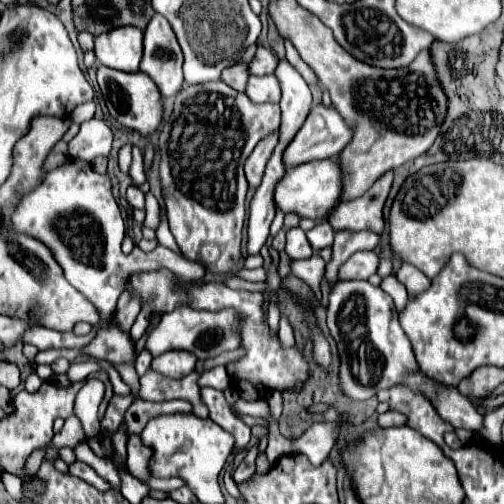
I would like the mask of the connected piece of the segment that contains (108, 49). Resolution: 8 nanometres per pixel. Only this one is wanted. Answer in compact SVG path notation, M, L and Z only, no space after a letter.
M121 27L95 39L95 57L101 65L117 71L139 71L141 63L141 29Z

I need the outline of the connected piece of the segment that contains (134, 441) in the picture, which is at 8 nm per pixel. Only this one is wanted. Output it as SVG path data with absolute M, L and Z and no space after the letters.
M133 435L129 437L127 441L127 467L131 471L133 477L139 477L139 479L149 479L149 469L143 469L143 465L147 465L149 461L149 447L145 447L141 443L141 437L139 435Z

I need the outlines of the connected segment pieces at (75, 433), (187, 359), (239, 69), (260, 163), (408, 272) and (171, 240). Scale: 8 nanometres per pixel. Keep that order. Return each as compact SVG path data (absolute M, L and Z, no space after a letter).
M69 417L69 419L65 419L63 429L59 433L55 433L55 437L51 439L51 445L53 447L75 447L83 441L85 441L85 433L83 433L79 419Z
M167 351L151 361L151 369L165 375L165 377L181 379L195 369L195 361L197 361L197 357L193 357L191 353Z
M237 63L231 65L229 69L225 69L225 73L221 73L221 81L227 83L229 87L237 89L239 93L245 91L245 81L249 79L249 71L247 71L247 63Z
M273 131L267 137L263 137L257 143L257 147L253 149L253 153L249 155L249 159L245 163L245 175L247 175L247 181L251 187L257 187L261 183L261 177L265 173L265 165L273 153L277 141L279 141L279 131Z
M407 263L401 265L401 269L397 271L396 277L407 287L409 293L421 293L429 285L429 277L425 273L421 273L417 267L407 265Z
M165 209L163 215L160 217L159 225L156 229L156 237L161 245L169 247L175 253L181 253L175 238L170 231Z

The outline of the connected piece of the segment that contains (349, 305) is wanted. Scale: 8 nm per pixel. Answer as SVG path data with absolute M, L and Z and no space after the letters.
M369 281L335 283L329 293L327 327L337 343L337 351L341 359L339 387L345 397L355 401L365 401L381 389L405 385L417 393L423 393L437 409L439 417L443 417L455 429L457 427L463 427L467 431L481 429L483 415L465 395L457 391L457 387L439 383L427 377L419 369L411 343L397 321L397 309L393 305L393 299L381 287L375 287Z

